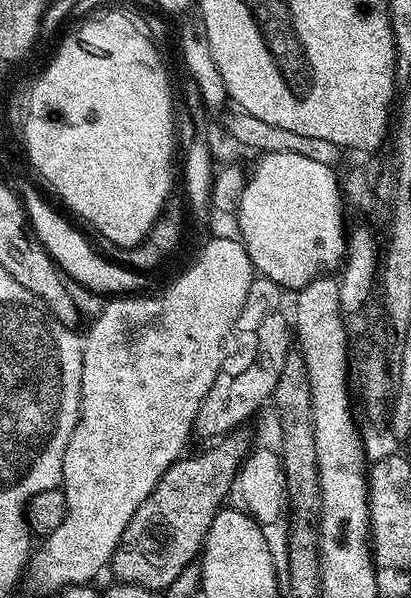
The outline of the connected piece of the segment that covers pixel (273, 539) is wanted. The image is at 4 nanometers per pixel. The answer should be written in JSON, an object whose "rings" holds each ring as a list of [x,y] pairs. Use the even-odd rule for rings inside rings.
{"rings":[[[275,418],[262,421],[257,428],[254,428],[254,443],[248,457],[240,465],[240,473],[232,483],[230,496],[235,507],[247,512],[258,522],[262,534],[272,548],[272,557],[277,569],[284,570],[288,567],[288,521],[285,516],[288,491],[284,463],[280,457],[281,450],[280,421]]]}

